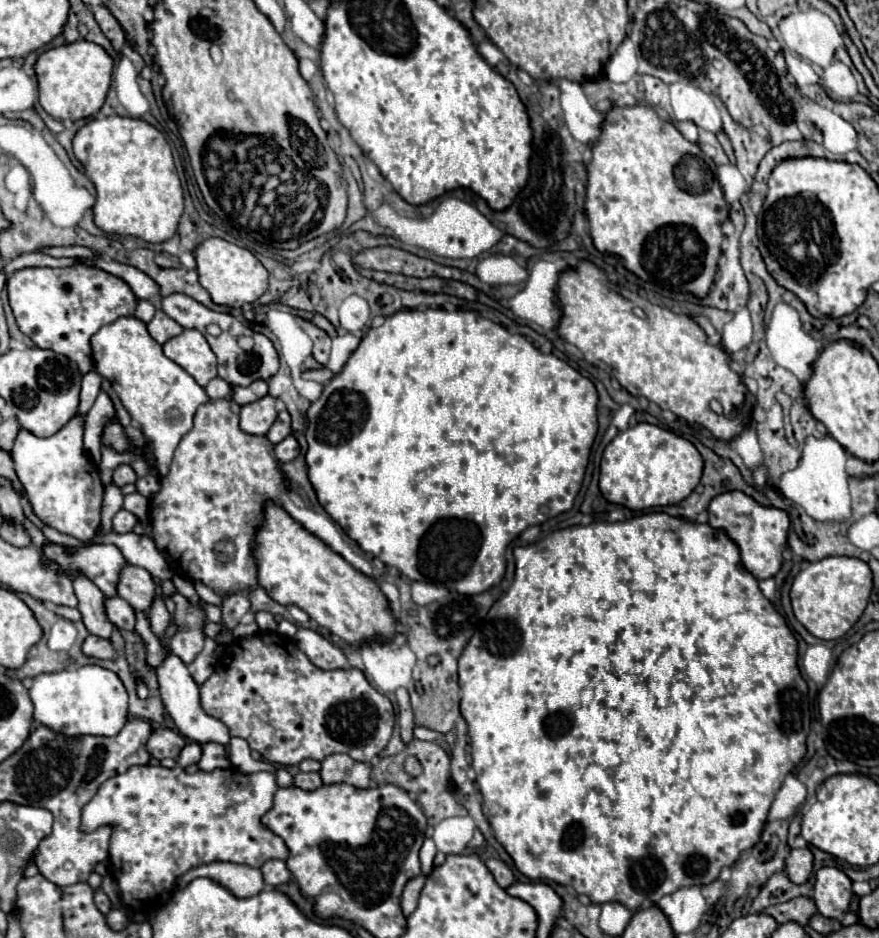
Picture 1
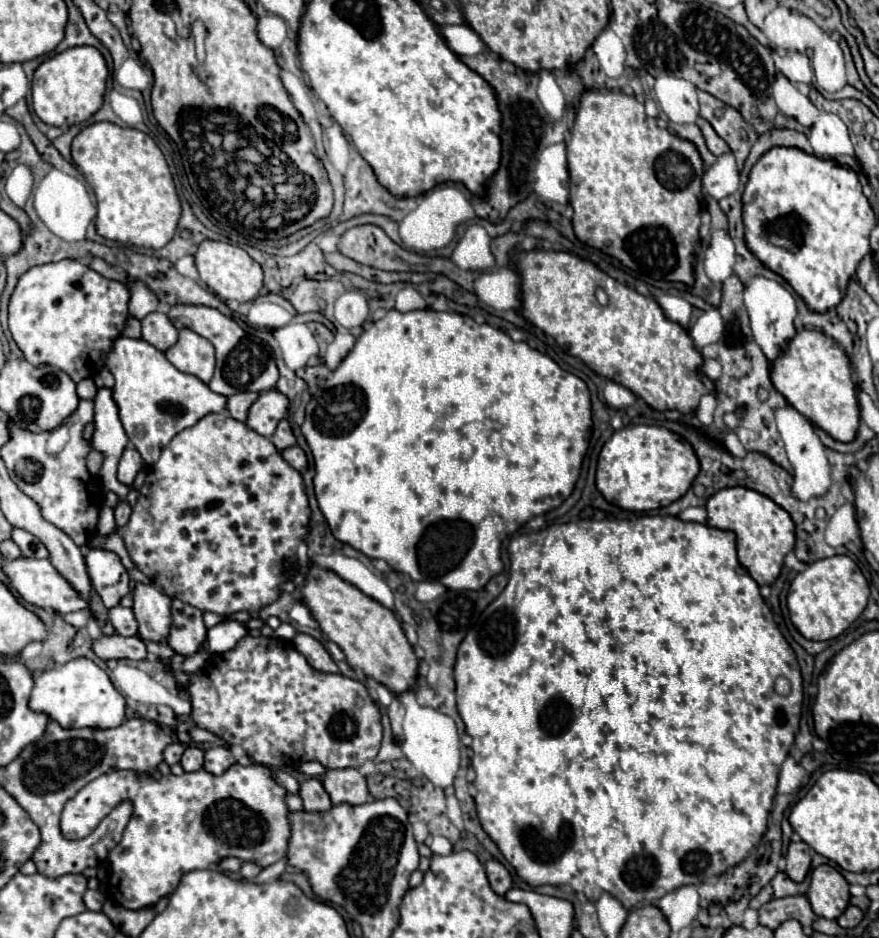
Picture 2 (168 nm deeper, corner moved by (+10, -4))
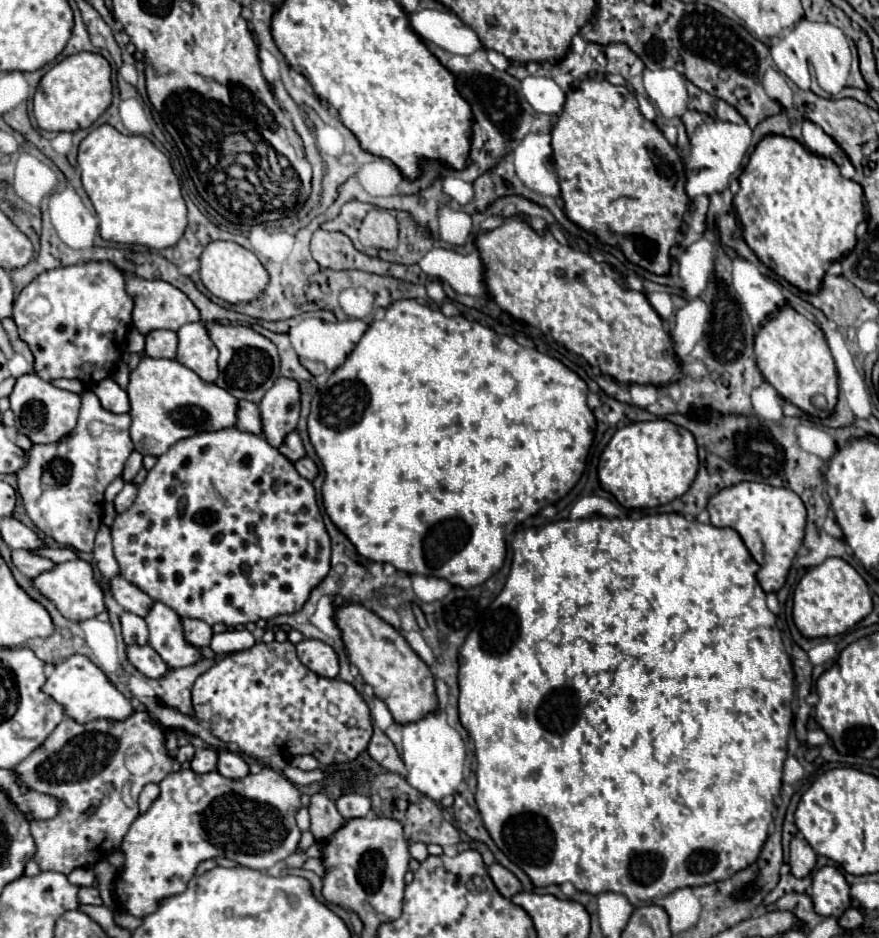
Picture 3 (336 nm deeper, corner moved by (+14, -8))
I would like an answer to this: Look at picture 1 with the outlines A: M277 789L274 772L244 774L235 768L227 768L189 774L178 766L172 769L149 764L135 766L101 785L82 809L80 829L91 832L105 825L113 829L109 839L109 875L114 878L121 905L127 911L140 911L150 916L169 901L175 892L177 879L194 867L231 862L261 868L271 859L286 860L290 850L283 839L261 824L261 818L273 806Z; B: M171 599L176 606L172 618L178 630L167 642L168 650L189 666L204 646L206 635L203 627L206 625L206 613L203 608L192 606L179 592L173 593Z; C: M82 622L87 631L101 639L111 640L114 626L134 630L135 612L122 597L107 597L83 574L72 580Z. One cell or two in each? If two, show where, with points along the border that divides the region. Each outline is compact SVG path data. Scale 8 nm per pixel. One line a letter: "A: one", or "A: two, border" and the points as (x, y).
A: one
B: one
C: two, border (105, 595), (103, 600), (104, 612), (114, 625)

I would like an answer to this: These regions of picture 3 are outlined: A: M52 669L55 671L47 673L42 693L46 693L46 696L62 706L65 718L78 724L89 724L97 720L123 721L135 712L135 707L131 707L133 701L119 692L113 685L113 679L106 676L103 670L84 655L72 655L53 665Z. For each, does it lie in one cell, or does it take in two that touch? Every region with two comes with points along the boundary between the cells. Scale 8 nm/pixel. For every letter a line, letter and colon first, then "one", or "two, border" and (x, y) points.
A: one

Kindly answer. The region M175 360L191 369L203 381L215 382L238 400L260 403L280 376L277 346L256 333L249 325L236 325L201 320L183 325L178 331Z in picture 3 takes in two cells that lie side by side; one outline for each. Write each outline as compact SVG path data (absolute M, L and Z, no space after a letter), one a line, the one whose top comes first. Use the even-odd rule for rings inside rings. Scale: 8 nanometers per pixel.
M201 320L183 325L178 331L175 360L191 369L203 381L214 382L219 373L218 349Z
M206 322L207 334L218 349L218 376L215 385L225 389L238 400L260 403L280 376L280 356L277 346L256 333L249 325Z

